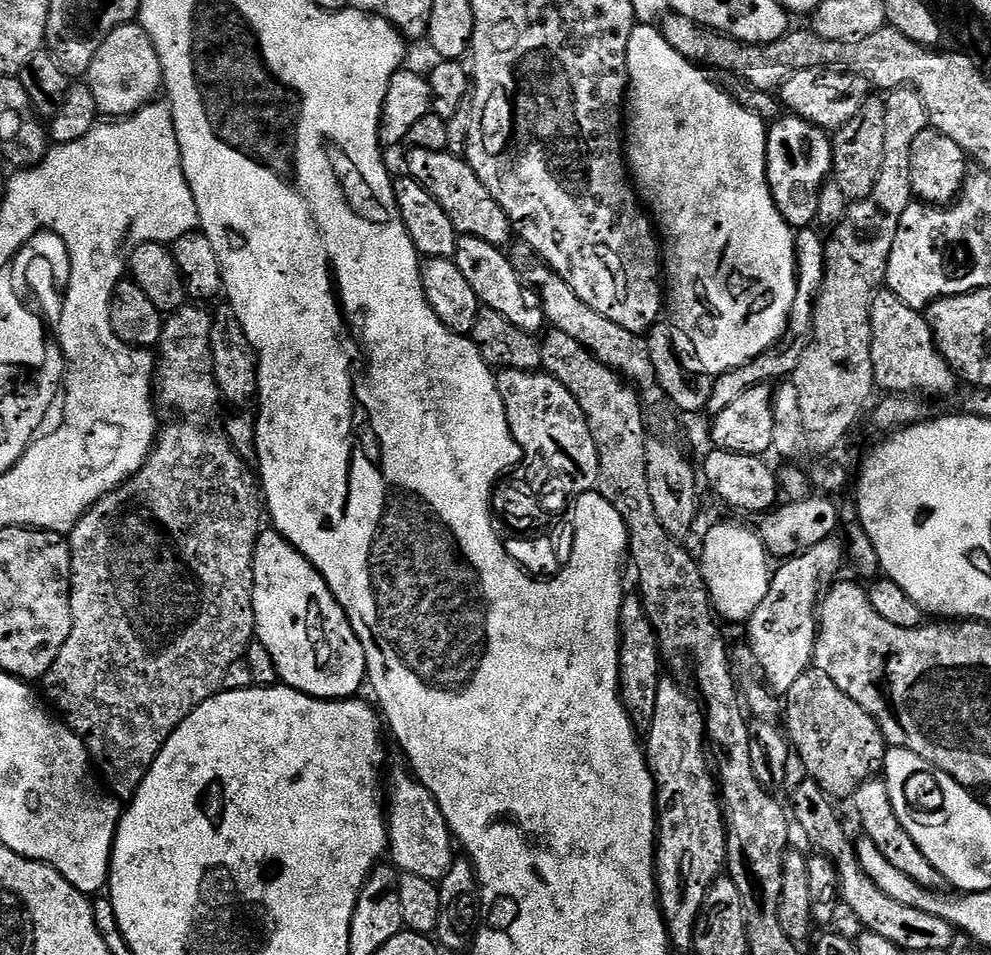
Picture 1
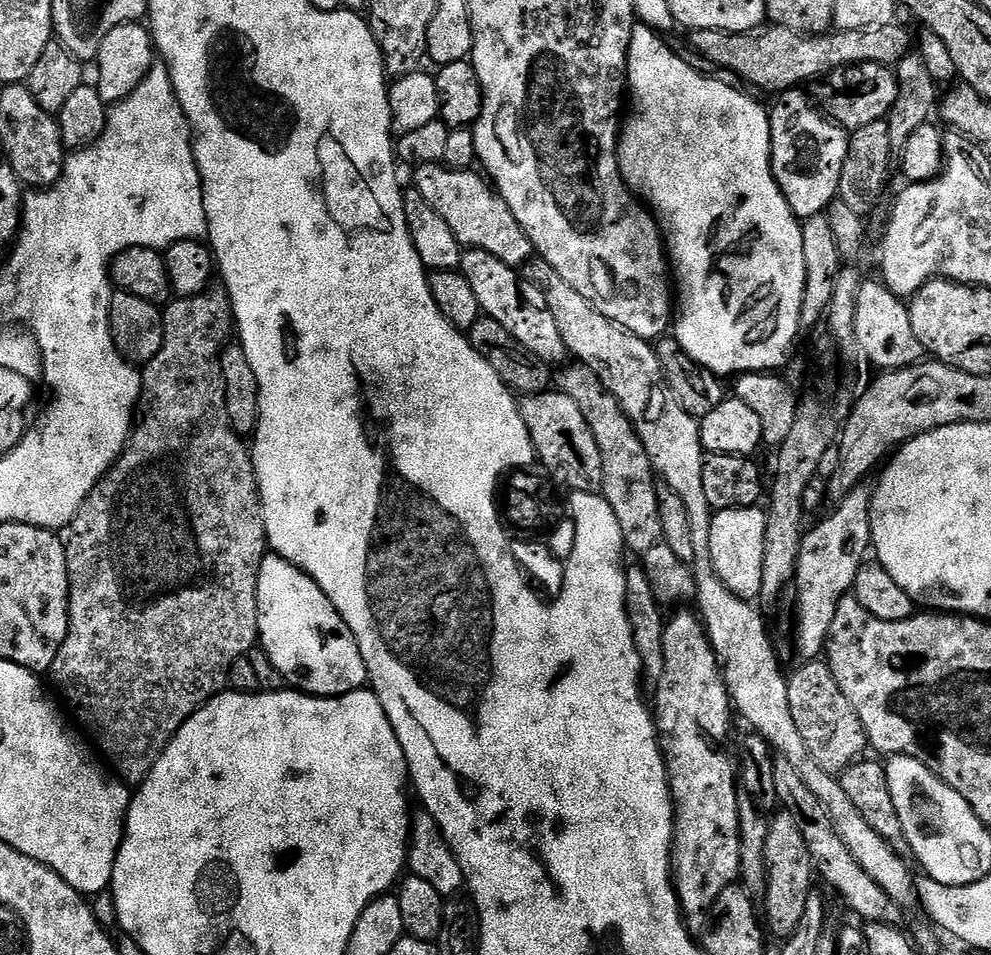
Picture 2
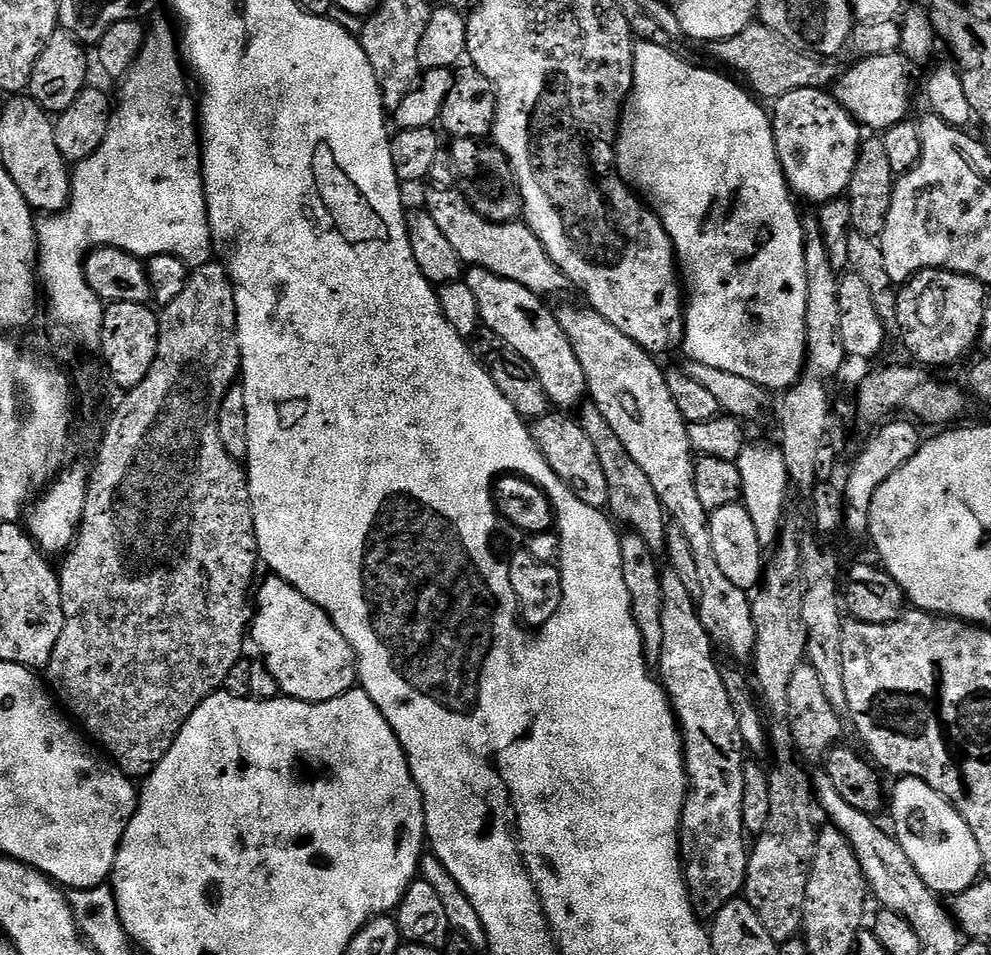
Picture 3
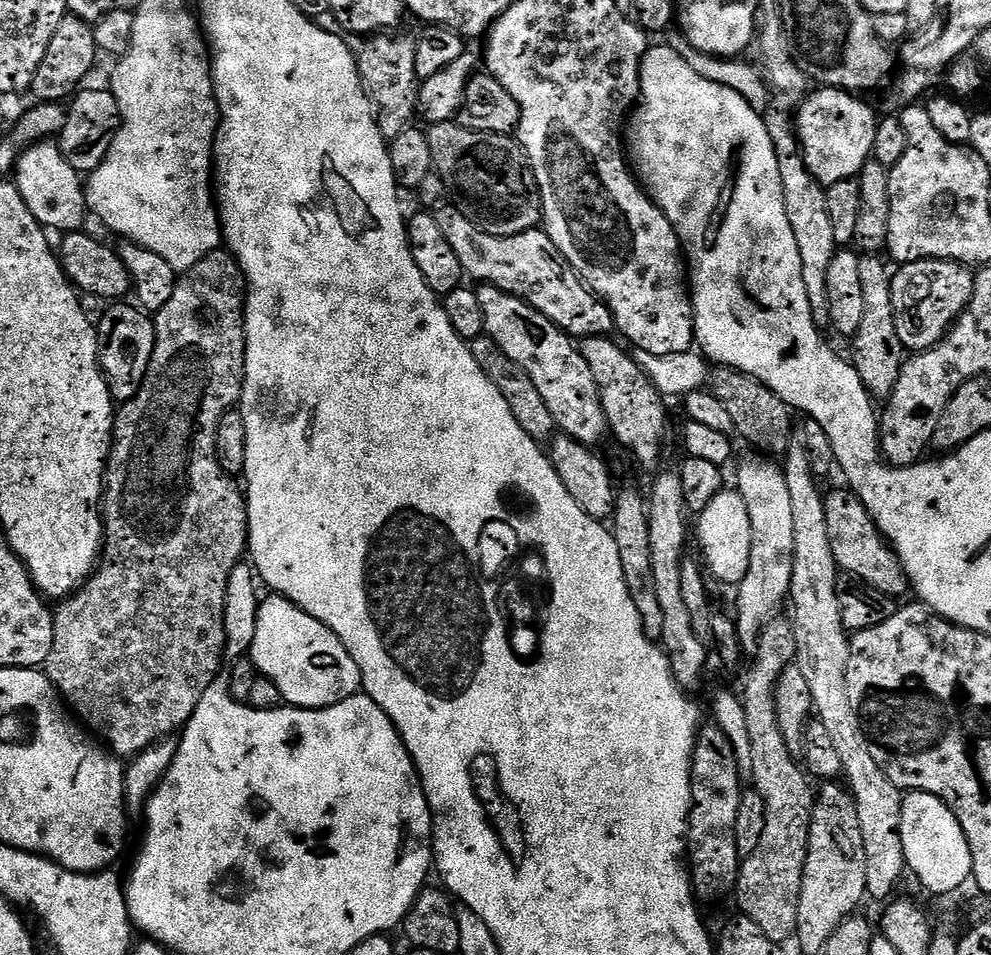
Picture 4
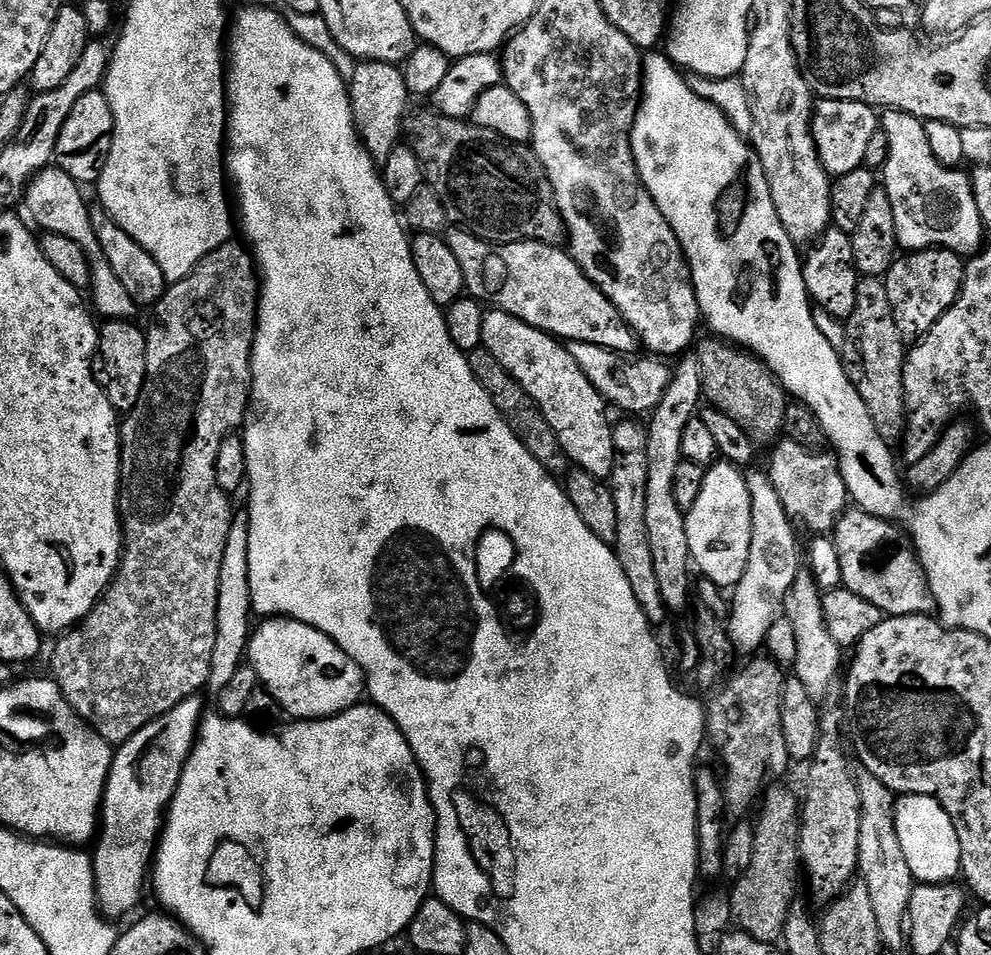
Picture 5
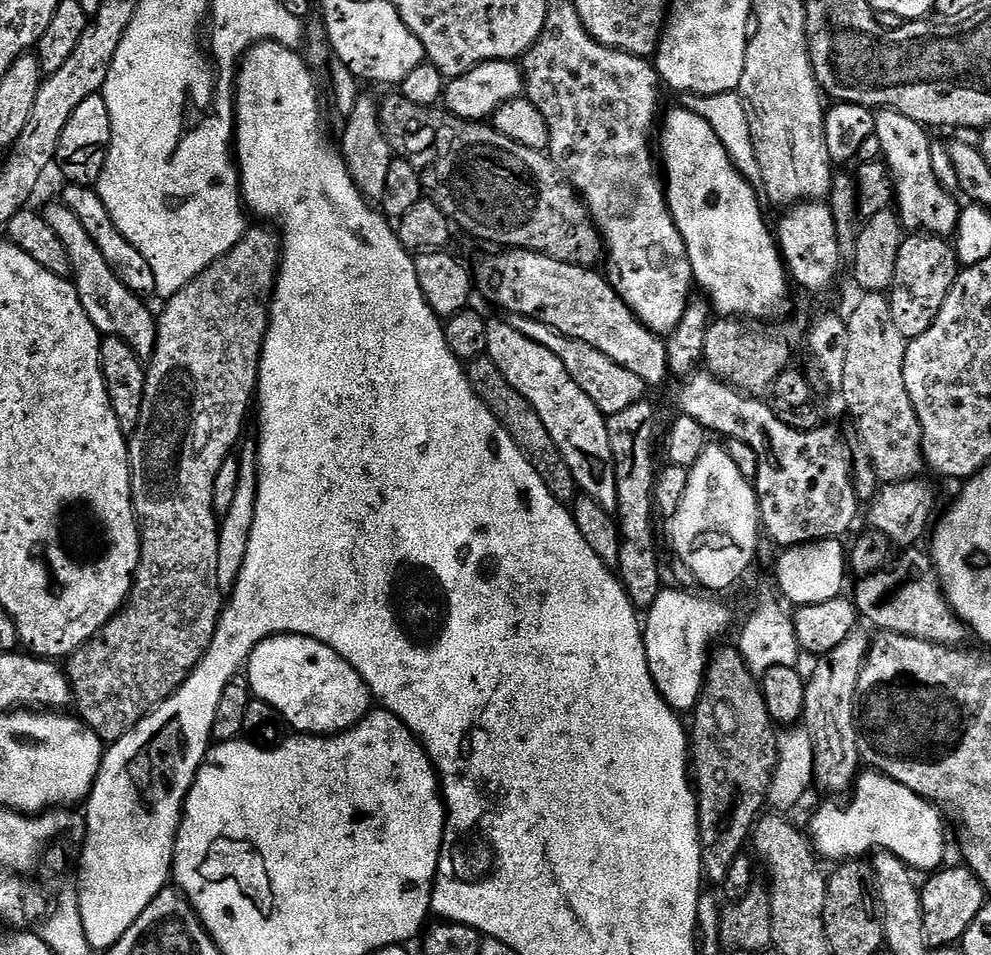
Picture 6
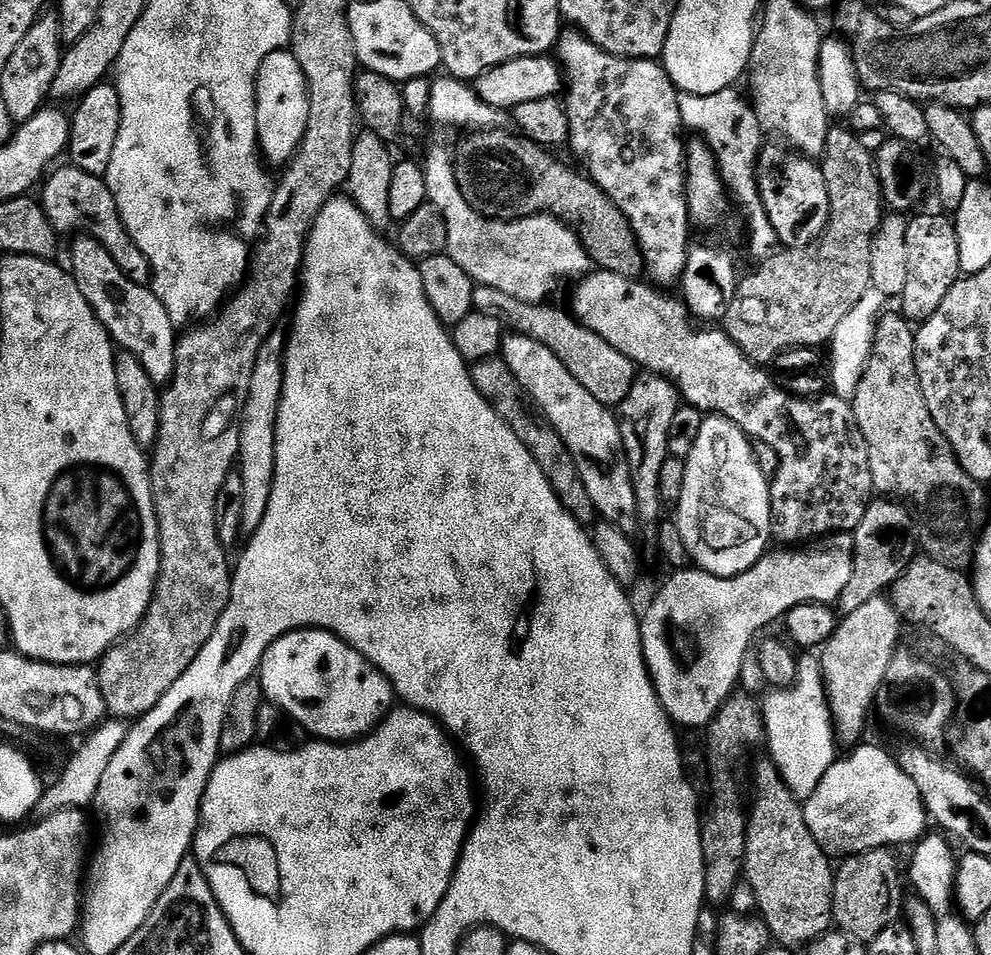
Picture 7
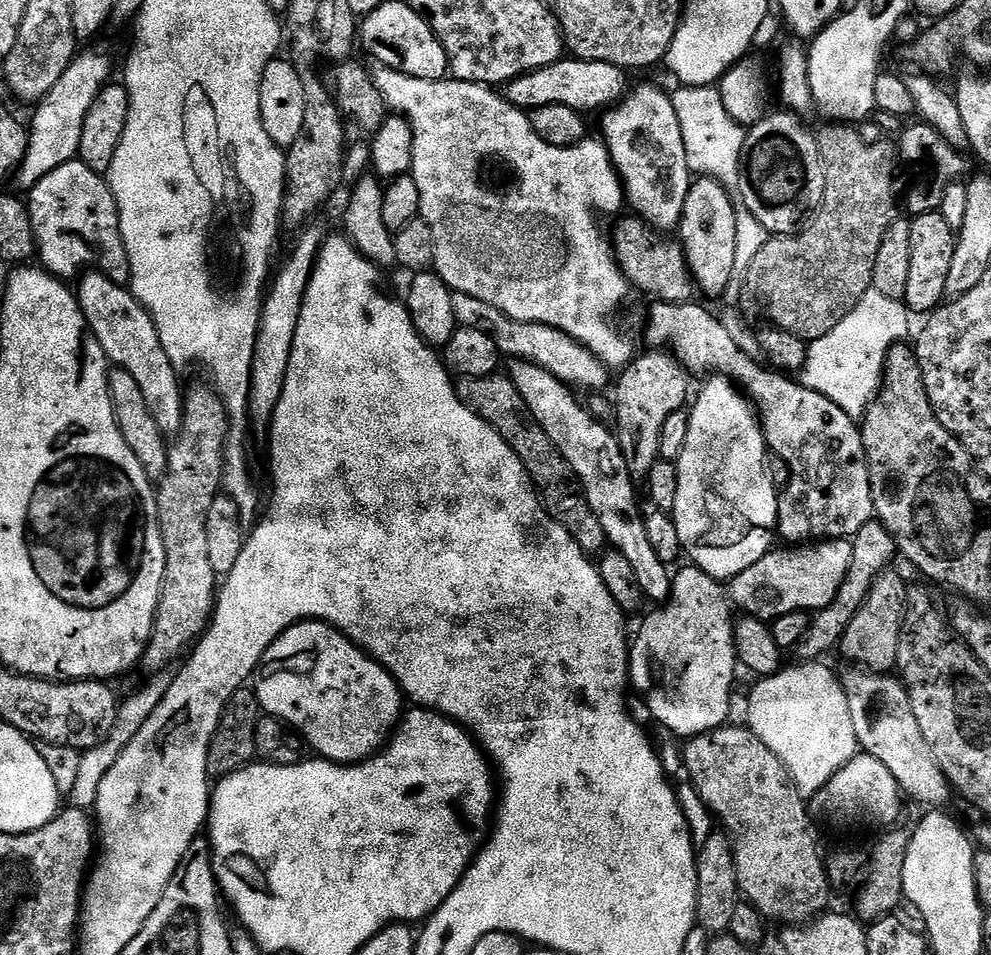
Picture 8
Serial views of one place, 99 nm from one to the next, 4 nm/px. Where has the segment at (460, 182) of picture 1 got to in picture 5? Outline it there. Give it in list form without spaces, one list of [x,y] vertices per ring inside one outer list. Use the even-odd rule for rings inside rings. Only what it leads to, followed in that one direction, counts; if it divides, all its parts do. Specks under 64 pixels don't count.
[[[463,226],[449,227],[446,239],[454,258],[458,258],[462,266],[469,297],[500,308],[561,342],[593,344],[621,354],[637,351],[636,334],[624,321],[623,314],[563,247],[543,244],[541,240],[494,244]]]

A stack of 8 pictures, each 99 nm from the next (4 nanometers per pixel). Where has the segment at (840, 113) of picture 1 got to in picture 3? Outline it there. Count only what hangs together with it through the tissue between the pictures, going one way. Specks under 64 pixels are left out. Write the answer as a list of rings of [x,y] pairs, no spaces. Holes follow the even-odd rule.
[[[901,54],[866,56],[855,61],[853,68],[839,73],[834,84],[837,102],[852,116],[861,129],[873,128],[873,133],[883,133],[890,126],[909,119],[908,107],[912,104],[913,65]]]

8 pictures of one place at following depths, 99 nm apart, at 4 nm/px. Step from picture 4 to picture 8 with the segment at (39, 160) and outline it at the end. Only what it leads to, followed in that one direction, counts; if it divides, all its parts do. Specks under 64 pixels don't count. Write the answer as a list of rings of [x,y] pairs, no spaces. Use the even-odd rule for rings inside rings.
[[[89,270],[79,277],[78,285],[75,289],[76,298],[80,301],[80,309],[88,323],[88,329],[98,338],[102,350],[108,356],[109,361],[115,367],[126,370],[126,374],[131,374],[134,382],[142,389],[142,396],[146,398],[146,406],[150,409],[150,414],[154,422],[158,422],[158,430],[166,438],[175,438],[180,433],[180,427],[184,421],[184,397],[185,389],[180,389],[178,370],[166,358],[166,350],[162,348],[162,338],[158,334],[158,326],[154,318],[138,302],[136,295],[125,285],[116,284],[106,273],[99,270]]]

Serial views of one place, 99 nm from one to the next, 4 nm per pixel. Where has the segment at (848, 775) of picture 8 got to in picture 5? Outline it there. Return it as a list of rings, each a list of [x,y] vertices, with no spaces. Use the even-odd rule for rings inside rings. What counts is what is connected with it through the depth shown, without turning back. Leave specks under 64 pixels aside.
[[[906,796],[896,801],[896,829],[898,842],[902,842],[902,854],[906,854],[906,862],[912,871],[913,881],[922,884],[946,884],[955,881],[961,875],[960,859],[962,846],[958,834],[954,830],[954,822],[944,807],[929,796]]]

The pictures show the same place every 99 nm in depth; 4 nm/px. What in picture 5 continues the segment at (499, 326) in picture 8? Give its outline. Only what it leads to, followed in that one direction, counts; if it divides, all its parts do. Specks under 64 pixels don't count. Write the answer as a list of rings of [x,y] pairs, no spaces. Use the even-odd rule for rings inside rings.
[[[571,342],[567,345],[574,362],[582,366],[582,374],[590,378],[594,390],[613,409],[621,408],[624,414],[650,414],[662,402],[662,394],[666,394],[666,386],[670,386],[673,369],[667,368],[665,361],[660,358],[653,358],[651,355],[637,355],[629,358],[619,352],[612,352],[609,348],[583,344],[582,342]],[[640,356],[640,357],[639,357]],[[636,359],[637,360],[632,360]],[[652,359],[652,360],[651,360]],[[616,407],[616,408],[615,408]]]

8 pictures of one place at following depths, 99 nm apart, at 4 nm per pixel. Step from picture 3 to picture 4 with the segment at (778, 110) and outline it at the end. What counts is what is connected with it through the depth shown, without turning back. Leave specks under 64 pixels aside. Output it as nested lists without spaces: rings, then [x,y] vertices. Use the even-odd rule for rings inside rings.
[[[820,86],[809,91],[800,105],[795,118],[800,146],[806,166],[818,183],[827,186],[853,179],[871,159],[874,134],[880,120],[862,100],[865,99],[840,88]]]

